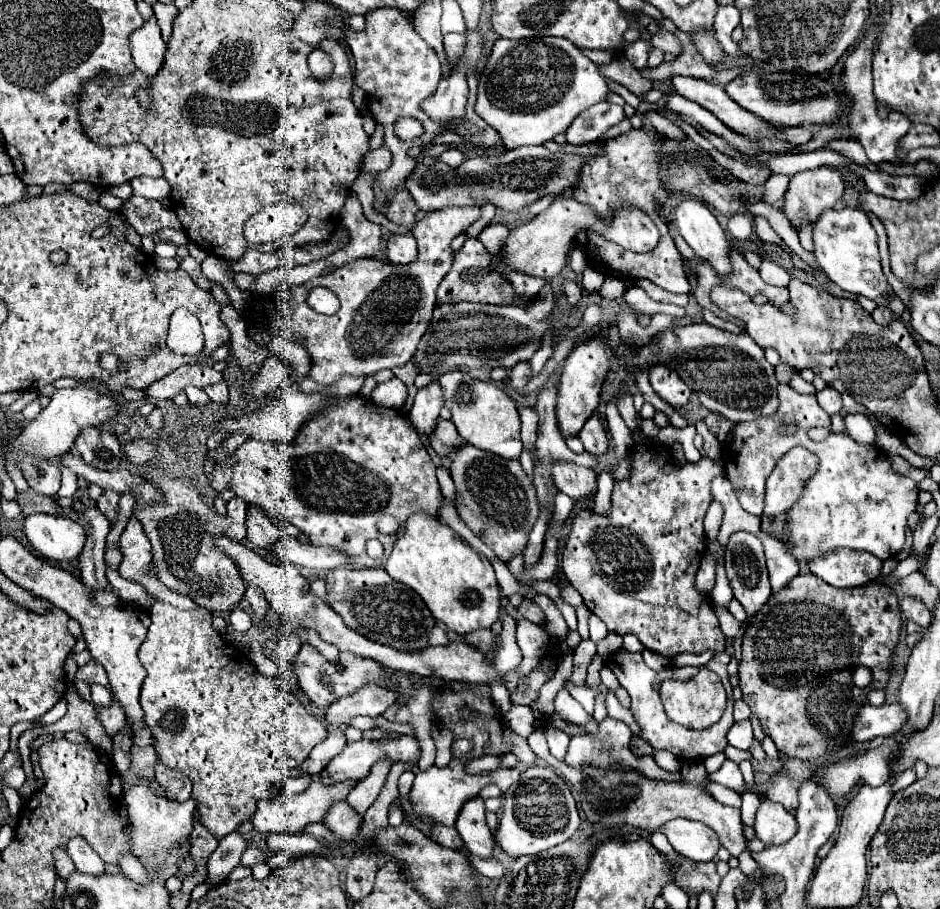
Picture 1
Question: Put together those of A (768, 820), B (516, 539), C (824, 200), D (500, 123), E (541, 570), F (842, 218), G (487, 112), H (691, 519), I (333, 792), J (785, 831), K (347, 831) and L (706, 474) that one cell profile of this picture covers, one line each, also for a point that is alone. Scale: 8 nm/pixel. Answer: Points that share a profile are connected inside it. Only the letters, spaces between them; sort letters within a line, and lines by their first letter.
A J
B
C
D G
E
F
H L
I
K

